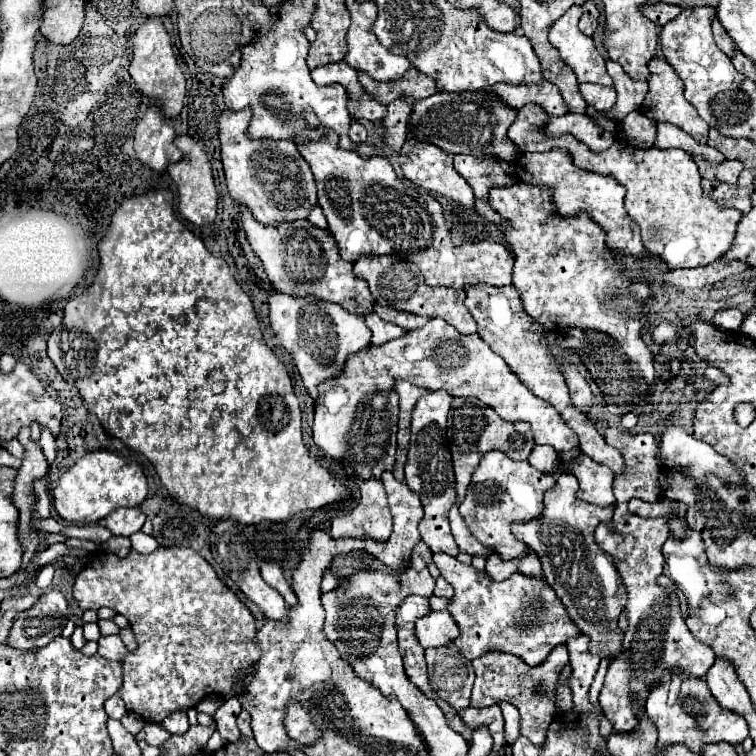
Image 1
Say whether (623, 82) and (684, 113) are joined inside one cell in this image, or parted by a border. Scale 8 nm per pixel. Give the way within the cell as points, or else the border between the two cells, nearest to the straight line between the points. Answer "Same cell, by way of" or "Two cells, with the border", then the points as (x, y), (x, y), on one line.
Two cells, with the border (639, 111), (649, 89), (647, 80)

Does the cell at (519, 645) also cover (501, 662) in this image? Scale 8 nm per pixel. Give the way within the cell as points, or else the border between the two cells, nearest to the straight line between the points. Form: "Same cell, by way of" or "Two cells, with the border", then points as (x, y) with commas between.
Two cells, with the border (474, 660), (490, 651), (499, 651), (512, 653), (512, 655), (520, 657), (530, 667), (537, 667), (539, 665)

